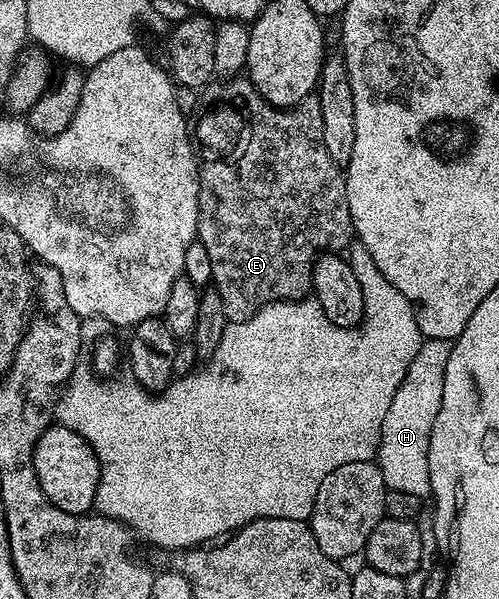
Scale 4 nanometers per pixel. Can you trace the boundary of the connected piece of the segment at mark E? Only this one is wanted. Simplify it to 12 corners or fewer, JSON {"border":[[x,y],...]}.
{"border":[[244,76],[194,122],[229,322],[309,297],[353,241],[320,99]]}

